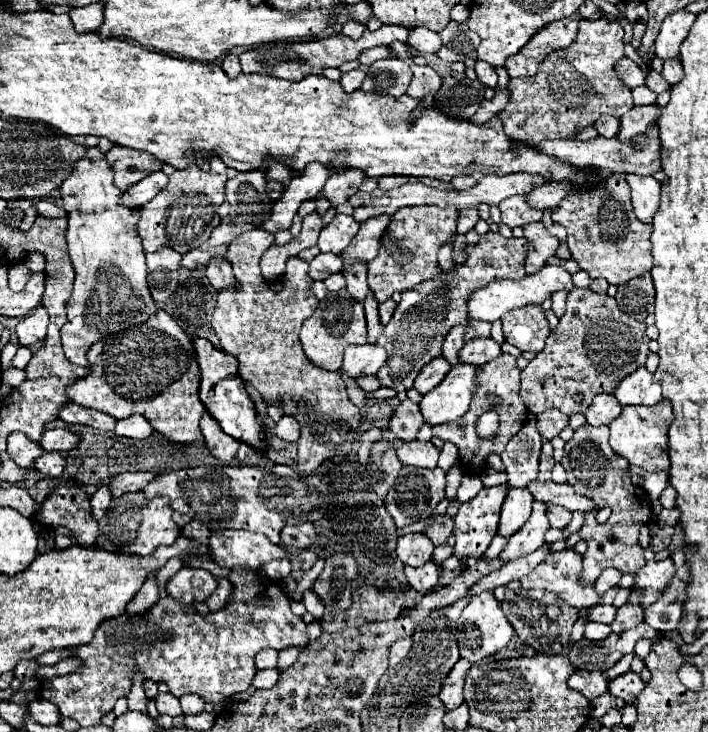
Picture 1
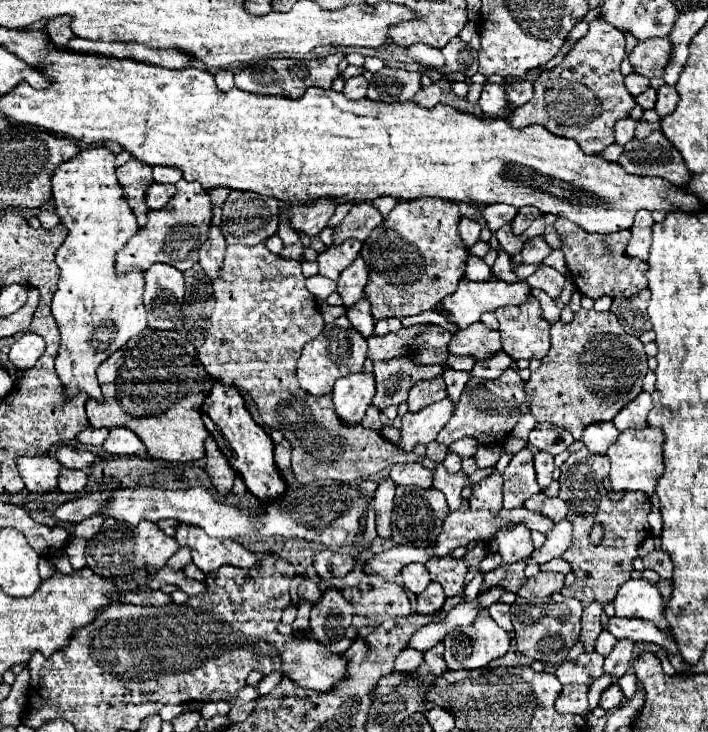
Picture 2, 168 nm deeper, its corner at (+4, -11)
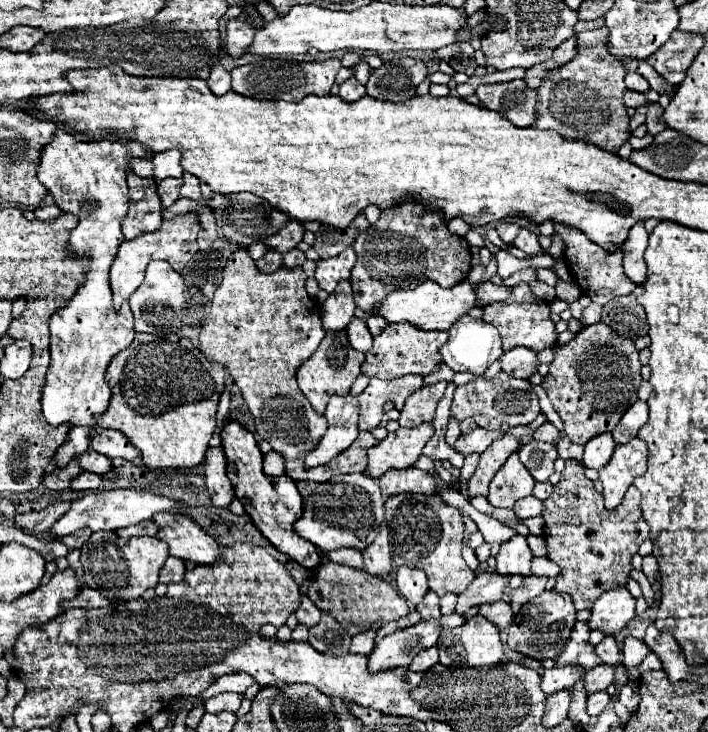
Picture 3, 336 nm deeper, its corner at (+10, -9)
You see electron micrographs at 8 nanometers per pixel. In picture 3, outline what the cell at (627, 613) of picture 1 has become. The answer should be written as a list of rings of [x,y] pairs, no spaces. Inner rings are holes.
[[[599,664],[593,670],[589,670],[583,678],[589,694],[607,690],[613,684],[613,680],[615,680],[615,666],[613,664]]]

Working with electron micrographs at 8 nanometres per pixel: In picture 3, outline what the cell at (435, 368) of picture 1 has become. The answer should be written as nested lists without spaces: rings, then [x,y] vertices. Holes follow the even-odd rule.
[[[437,382],[431,386],[421,386],[407,400],[399,416],[399,424],[405,428],[413,428],[425,420],[433,420],[439,398],[445,392],[447,382]]]

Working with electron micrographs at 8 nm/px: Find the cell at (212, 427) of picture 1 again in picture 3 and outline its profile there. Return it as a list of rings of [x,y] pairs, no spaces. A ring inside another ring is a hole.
[[[209,446],[205,454],[205,484],[213,506],[227,508],[235,498],[233,486],[225,472],[225,454],[219,446]]]

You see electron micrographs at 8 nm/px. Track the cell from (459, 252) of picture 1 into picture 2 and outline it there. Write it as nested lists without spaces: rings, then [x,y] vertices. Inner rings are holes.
[[[463,278],[463,286],[459,286],[455,294],[445,296],[435,310],[449,314],[457,328],[467,328],[477,322],[483,312],[495,312],[507,304],[523,304],[523,300],[529,298],[529,292],[531,288],[525,282],[471,282]]]

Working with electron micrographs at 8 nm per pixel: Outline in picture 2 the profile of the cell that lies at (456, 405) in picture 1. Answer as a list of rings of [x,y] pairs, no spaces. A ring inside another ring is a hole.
[[[445,398],[417,414],[407,412],[403,416],[403,428],[401,428],[401,438],[397,442],[397,448],[401,452],[411,452],[417,444],[433,442],[439,430],[451,418],[453,410],[455,410],[455,404],[449,398]]]

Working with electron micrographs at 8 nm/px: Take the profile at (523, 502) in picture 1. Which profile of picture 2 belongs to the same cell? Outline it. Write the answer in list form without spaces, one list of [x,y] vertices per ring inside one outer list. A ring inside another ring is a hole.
[[[515,526],[515,528],[507,528],[505,532],[499,532],[497,544],[499,544],[499,554],[503,556],[505,564],[529,560],[535,550],[531,542],[531,532],[523,526]]]

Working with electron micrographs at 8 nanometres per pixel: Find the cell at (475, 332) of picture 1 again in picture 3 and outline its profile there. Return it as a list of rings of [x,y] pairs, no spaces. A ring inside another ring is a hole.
[[[441,362],[431,374],[425,376],[425,384],[435,384],[435,382],[441,382],[441,380],[451,382],[453,378],[455,378],[455,372],[449,366],[445,366],[445,362]]]

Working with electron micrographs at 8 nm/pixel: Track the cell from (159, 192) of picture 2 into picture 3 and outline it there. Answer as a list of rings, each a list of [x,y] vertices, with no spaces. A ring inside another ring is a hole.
[[[166,178],[165,189],[158,186],[157,193],[163,206],[171,206],[179,198],[179,186],[181,186],[181,178]]]

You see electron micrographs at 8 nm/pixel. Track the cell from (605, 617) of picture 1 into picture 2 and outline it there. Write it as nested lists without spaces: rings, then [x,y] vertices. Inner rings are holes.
[[[613,616],[609,618],[607,630],[619,640],[627,638],[631,642],[653,642],[667,650],[671,656],[677,654],[675,640],[671,640],[671,636],[661,628],[655,628],[655,624],[651,624],[649,620]]]

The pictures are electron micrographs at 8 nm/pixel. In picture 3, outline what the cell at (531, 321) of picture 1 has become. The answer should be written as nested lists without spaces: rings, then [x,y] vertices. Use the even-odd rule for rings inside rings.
[[[524,282],[512,288],[508,299],[487,304],[483,320],[491,322],[499,330],[501,340],[503,340],[503,350],[523,346],[523,348],[539,352],[539,350],[551,348],[553,342],[557,340],[557,330],[550,318],[550,307],[547,306],[545,300],[531,294],[529,285]]]

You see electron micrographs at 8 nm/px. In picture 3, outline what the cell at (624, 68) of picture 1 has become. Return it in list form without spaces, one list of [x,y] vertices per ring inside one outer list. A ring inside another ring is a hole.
[[[627,72],[625,86],[629,90],[635,90],[635,92],[647,92],[649,90],[649,82],[641,74],[637,74],[637,72]]]

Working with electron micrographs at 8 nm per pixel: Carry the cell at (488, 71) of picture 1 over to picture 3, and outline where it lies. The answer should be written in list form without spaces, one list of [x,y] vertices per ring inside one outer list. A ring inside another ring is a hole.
[[[523,80],[483,84],[475,90],[475,96],[485,108],[505,114],[505,118],[519,128],[533,124],[533,106],[537,98],[535,90],[525,88]]]

